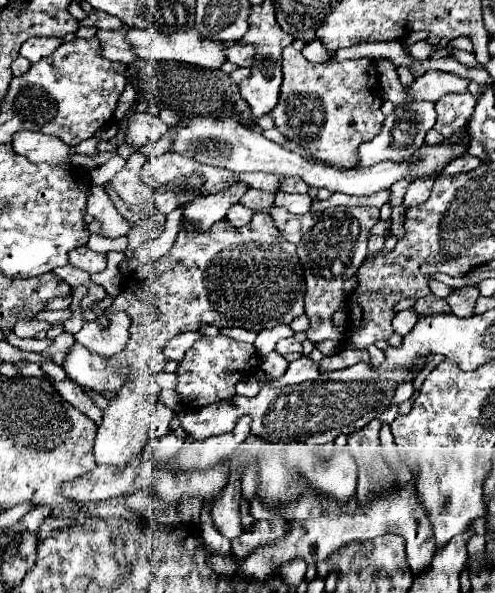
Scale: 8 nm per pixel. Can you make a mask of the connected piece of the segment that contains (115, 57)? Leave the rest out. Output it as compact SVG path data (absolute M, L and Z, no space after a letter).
M122 26L116 32L106 32L106 30L98 30L96 38L102 42L104 48L104 58L112 60L112 62L136 62L136 56L132 54L132 46L128 46L128 42L124 42L124 34L128 34L128 26Z

